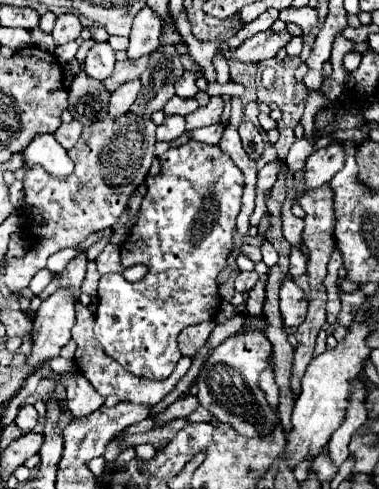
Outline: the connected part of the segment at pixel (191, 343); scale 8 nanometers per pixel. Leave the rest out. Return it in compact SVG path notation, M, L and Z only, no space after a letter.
M202 322L198 326L186 326L186 330L182 330L182 334L178 336L180 352L184 356L194 358L198 354L198 350L208 342L214 326L216 326L216 322Z

